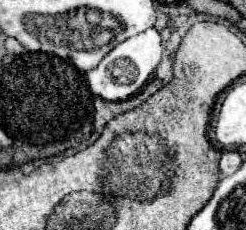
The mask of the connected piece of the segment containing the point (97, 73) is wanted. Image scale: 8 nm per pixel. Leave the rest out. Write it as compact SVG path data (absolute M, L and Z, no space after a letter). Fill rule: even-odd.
M147 28L145 32L127 38L125 42L117 44L101 62L99 66L95 66L93 70L87 72L87 82L89 88L95 96L103 98L103 100L127 100L129 96L133 96L135 92L139 92L147 80L151 78L151 74L157 70L159 62L161 62L161 54L163 54L163 40L161 34L157 32L157 28Z

